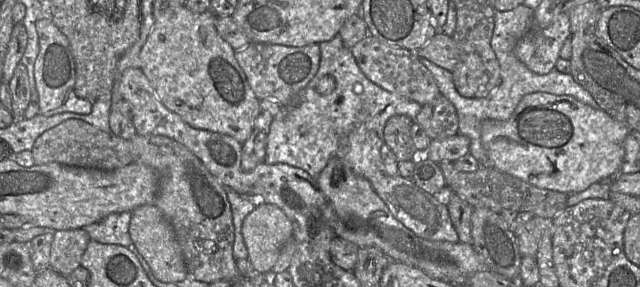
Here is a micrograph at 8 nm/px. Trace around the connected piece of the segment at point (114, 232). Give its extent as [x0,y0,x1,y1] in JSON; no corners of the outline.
[83,211,134,248]

